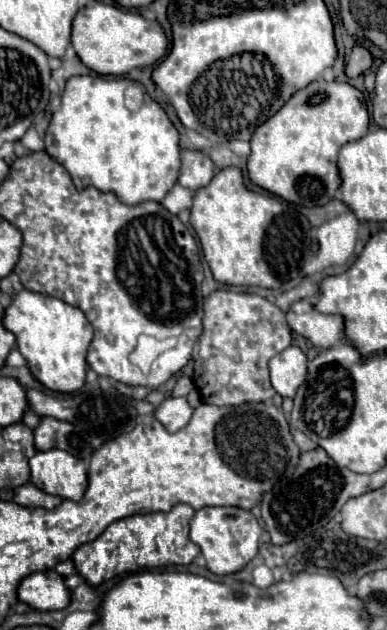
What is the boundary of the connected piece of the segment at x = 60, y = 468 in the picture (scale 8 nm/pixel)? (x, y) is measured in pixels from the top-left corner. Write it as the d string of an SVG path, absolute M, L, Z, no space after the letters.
M59 448L37 452L29 460L29 468L31 484L47 494L81 500L87 490L87 470L83 460Z

